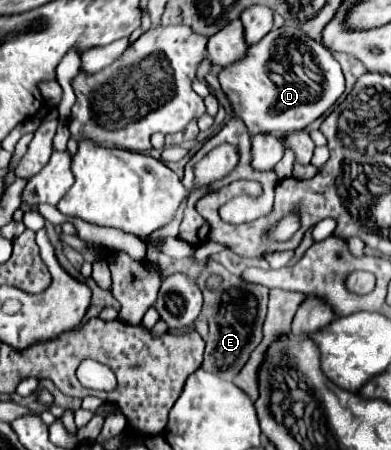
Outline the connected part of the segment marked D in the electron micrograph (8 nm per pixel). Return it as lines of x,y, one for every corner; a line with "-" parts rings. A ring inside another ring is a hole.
293,26
271,30
263,42
251,46
243,62
223,68
219,82
231,100
233,112
247,124
251,136
305,130
313,120
323,116
345,90
345,78
333,54
321,42

